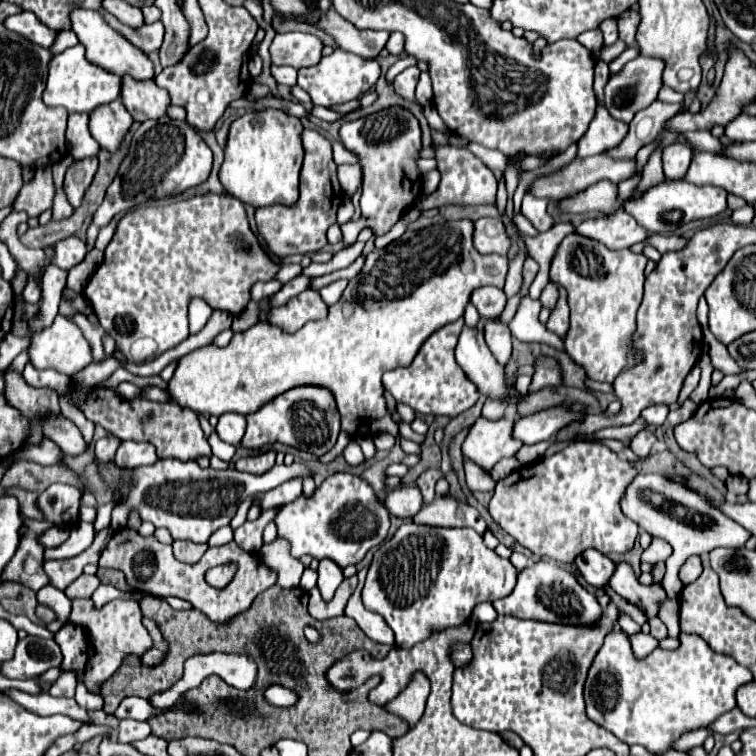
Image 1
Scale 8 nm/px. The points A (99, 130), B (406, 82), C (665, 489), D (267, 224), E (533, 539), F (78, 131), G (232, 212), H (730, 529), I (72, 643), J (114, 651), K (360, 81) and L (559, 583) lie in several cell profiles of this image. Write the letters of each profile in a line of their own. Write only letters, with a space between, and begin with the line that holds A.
A
B
C H
D
E
F
G
I
J
K
L

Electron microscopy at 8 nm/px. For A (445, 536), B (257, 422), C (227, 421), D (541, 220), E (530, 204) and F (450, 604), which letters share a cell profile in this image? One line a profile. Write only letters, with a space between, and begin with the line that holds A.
A F
B
C
D E

